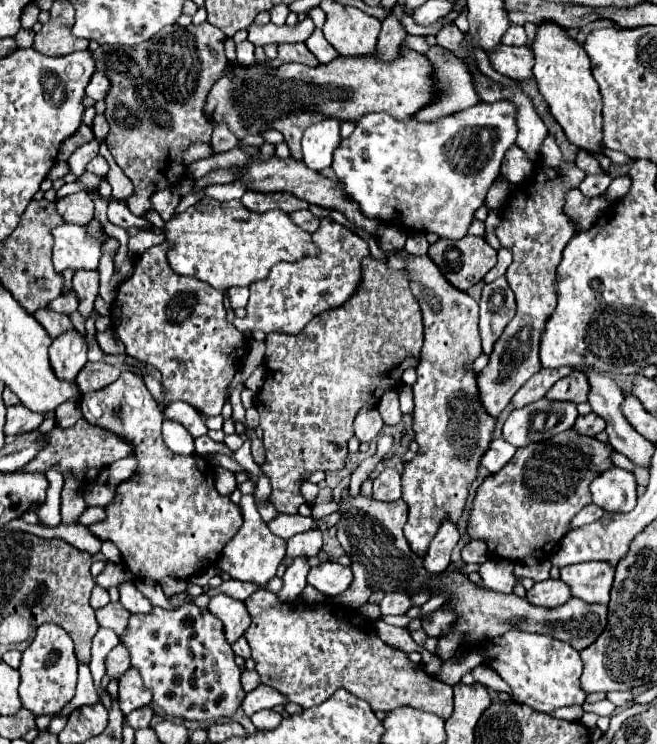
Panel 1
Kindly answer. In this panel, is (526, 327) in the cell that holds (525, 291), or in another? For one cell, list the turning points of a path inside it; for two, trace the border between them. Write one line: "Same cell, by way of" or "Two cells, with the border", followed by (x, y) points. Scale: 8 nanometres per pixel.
Same cell, by way of (523, 309)

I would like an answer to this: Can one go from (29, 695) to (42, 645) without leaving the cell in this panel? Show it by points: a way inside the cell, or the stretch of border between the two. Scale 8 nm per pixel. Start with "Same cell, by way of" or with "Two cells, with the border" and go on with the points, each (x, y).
Same cell, by way of (26, 667)

